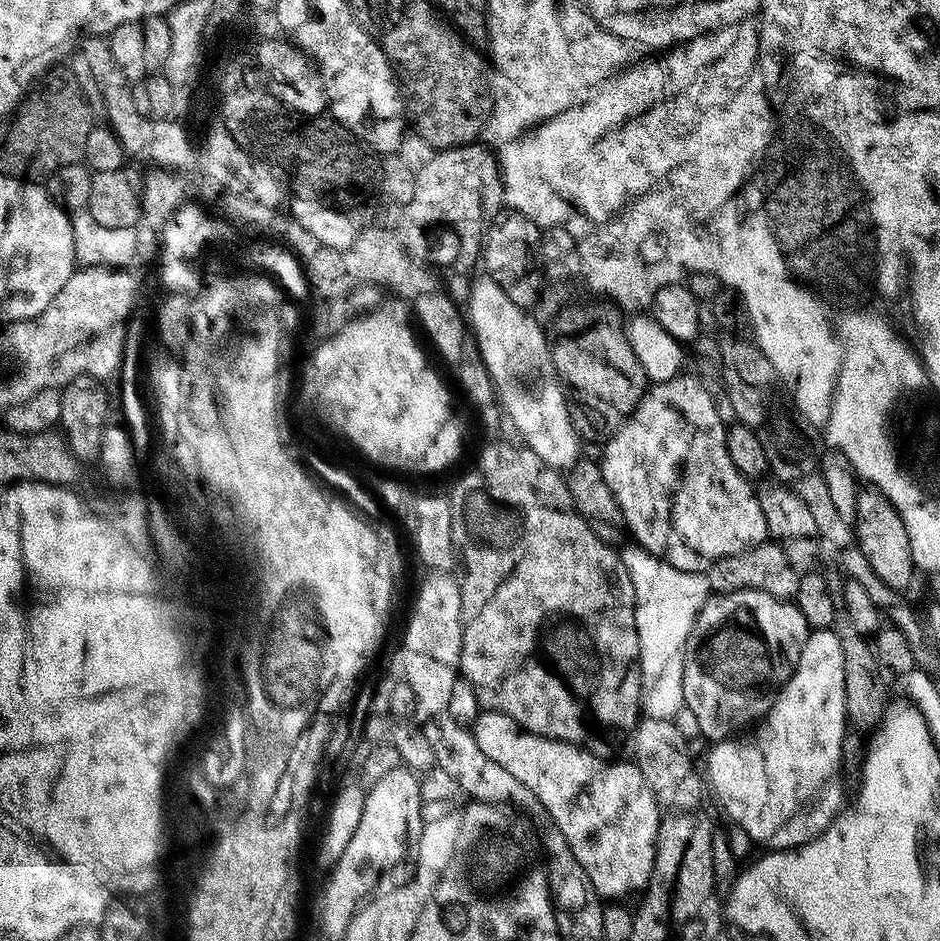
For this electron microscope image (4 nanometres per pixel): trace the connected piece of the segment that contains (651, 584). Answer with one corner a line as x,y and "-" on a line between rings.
639,546
623,549
622,559
634,582
636,625
640,643
640,686
642,712
647,718
670,720
684,708
682,674
689,647
688,635
697,627
696,615
710,597
707,575
670,566
659,556

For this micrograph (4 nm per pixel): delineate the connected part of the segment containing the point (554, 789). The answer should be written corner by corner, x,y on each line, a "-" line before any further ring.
482,710
470,725
470,731
482,754
498,762
498,766
502,766
502,770
506,770
512,777
518,778
518,782
522,782
522,786
534,794
537,805
548,811
552,819
549,820
551,827
560,831
562,838
566,838
579,865
586,870
594,890
601,898
608,902
620,902
628,898
624,896
643,893
654,870
662,808
656,803
650,782
642,778
642,770
636,763
628,760
603,760
576,744
527,732
518,722
514,722
514,718
510,718
510,714
502,714
498,710

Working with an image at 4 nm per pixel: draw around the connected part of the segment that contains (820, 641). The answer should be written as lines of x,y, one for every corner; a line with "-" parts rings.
812,630
808,633
806,646
802,646
802,654
796,663
796,672
791,676
783,688
776,694
772,701
772,708
764,715
764,719
755,725
756,736
748,736
744,744
739,744
739,739
729,738
711,745
708,752
708,772
706,768
706,780
710,785
710,792
720,799
724,812
729,816
735,827
741,828
750,836
757,845
765,844
768,850
783,850
786,848
797,848
800,844
808,844
817,840
836,819
841,811
840,788
842,789
840,755
842,754
842,738
846,727
846,713
844,710
844,663
842,662
842,646
838,646
838,638
832,630

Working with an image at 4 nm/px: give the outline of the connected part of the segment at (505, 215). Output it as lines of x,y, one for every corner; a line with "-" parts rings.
501,210
492,220
485,234
482,249
483,271
491,280
498,282
502,294
514,302
514,306
525,310
540,296
546,285
544,269
540,267
540,238
542,229
526,214

